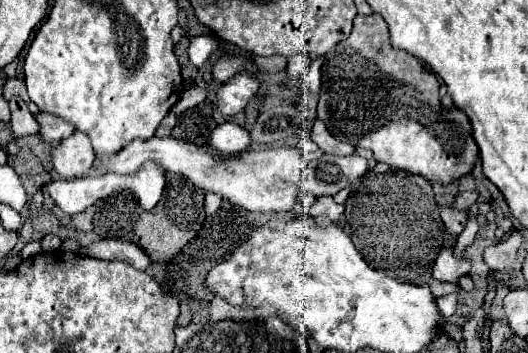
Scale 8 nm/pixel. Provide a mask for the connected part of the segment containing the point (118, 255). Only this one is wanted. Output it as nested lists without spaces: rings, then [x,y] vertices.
[[[97,239],[87,247],[87,255],[105,261],[125,261],[139,271],[145,271],[151,265],[149,255],[139,245],[121,239]]]

